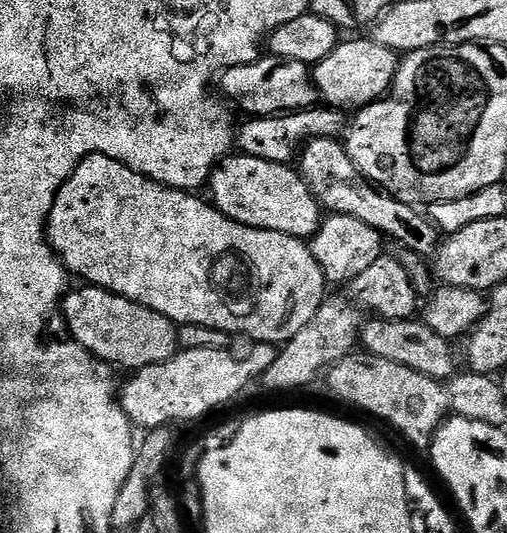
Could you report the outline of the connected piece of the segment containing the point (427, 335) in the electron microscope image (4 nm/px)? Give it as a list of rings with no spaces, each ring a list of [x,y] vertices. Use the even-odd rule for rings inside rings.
[[[371,318],[362,327],[361,344],[364,351],[377,355],[381,359],[403,364],[404,367],[414,368],[417,372],[431,376],[440,382],[450,381],[458,373],[459,358],[451,348],[452,343],[437,332],[433,332],[424,321],[412,318],[408,320],[384,320]]]

